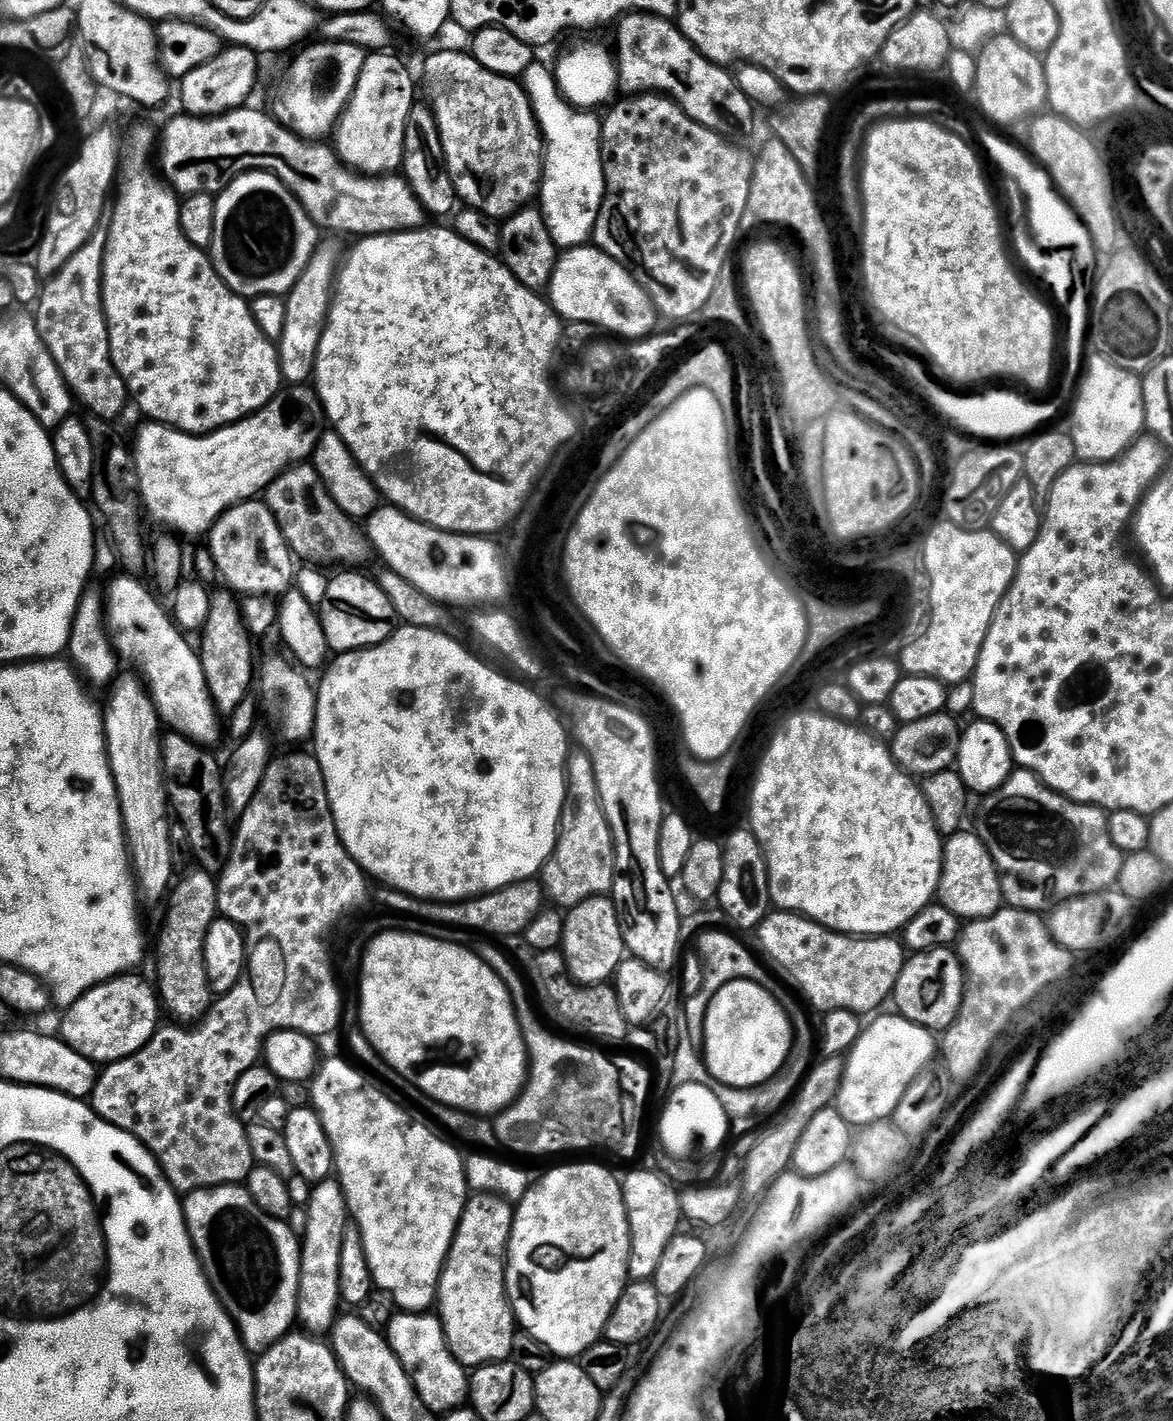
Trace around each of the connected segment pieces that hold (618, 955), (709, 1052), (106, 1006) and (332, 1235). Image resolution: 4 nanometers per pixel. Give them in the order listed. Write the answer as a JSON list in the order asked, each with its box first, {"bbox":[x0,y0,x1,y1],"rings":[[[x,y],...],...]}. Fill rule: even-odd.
[{"bbox":[560,896,626,986],"rings":[[[595,896],[569,909],[564,919],[560,948],[565,957],[566,974],[573,983],[582,986],[607,983],[626,954],[611,897]]]},{"bbox":[702,980,792,1090],"rings":[[[732,980],[714,994],[709,1004],[702,1031],[702,1037],[704,1037],[702,1057],[717,1085],[756,1090],[781,1075],[780,1067],[783,1066],[792,1050],[792,1026],[788,1022],[783,1006],[764,987],[763,983],[750,980]]]},{"bbox":[59,974,162,1066],"rings":[[[121,974],[81,994],[63,1013],[59,1039],[100,1066],[113,1064],[115,1060],[143,1050],[161,1023],[162,1005],[157,989],[142,977],[132,975],[136,974]]]},{"bbox":[296,1178,350,1329],"rings":[[[329,1178],[320,1181],[311,1189],[312,1197],[306,1203],[308,1221],[302,1231],[302,1243],[300,1245],[300,1297],[296,1299],[296,1311],[299,1323],[305,1324],[305,1329],[327,1329],[333,1323],[338,1314],[336,1307],[341,1307],[342,1293],[340,1291],[340,1241],[345,1228],[349,1227],[350,1217],[348,1207],[344,1201],[344,1192],[335,1179]]]}]

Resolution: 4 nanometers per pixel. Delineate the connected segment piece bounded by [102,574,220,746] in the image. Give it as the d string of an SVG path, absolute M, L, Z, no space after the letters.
M120 574L117 580L108 584L108 593L103 593L102 600L106 605L104 610L104 622L112 641L112 647L121 661L133 664L135 671L142 677L143 683L151 696L156 715L171 731L179 732L181 736L187 736L195 744L212 746L220 734L218 713L212 704L211 695L207 690L206 677L203 674L202 662L199 651L188 645L189 637L185 635L170 615L169 609L164 608L148 593L148 588L135 575Z

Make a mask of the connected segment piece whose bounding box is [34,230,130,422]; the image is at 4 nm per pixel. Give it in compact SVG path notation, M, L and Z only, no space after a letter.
M100 230L100 232L93 231L89 240L82 246L81 249L78 249L76 253L70 257L69 261L66 262L64 266L55 276L51 277L41 287L40 289L40 299L34 308L34 317L36 319L36 326L38 330L38 334L41 335L42 342L45 343L46 349L49 350L51 358L54 358L54 362L57 363L57 368L61 372L62 378L65 380L68 385L68 389L71 392L72 396L75 397L77 401L80 400L85 404L87 411L94 415L97 415L98 418L102 418L104 420L108 420L111 422L118 421L120 415L124 412L124 407L129 407L130 397L128 395L128 387L124 385L122 382L122 378L118 374L118 370L114 366L114 362L110 358L110 342L108 341L108 323L106 322L106 314L104 313L104 299L102 298L102 266L104 265L104 247L106 246L106 242L108 241L108 233L107 231Z

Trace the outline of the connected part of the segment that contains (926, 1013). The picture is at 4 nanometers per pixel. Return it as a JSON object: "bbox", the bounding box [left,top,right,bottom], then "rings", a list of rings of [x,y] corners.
{"bbox":[894,946,966,1033],"rings":[[[941,946],[929,952],[917,952],[909,955],[904,969],[896,983],[894,1001],[895,1011],[910,1022],[927,1028],[933,1033],[943,1033],[945,1028],[955,1024],[960,1007],[964,1001],[966,977],[959,957],[951,947]]]}

